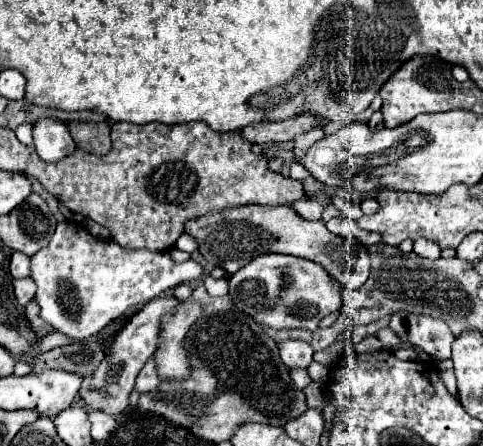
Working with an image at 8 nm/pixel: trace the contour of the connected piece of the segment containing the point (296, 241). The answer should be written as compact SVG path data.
M242 205L242 207L206 213L204 217L186 221L184 233L196 239L198 253L206 261L226 269L226 273L236 273L240 267L244 267L262 253L286 253L310 259L322 265L332 279L336 279L338 283L342 283L344 289L350 291L360 289L370 273L370 255L362 243L330 233L324 221L308 221L298 217L298 213L294 213L290 205L276 205L276 207Z

